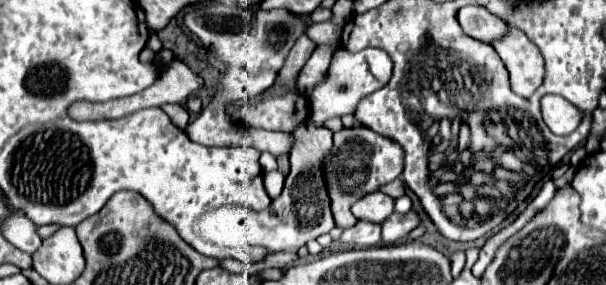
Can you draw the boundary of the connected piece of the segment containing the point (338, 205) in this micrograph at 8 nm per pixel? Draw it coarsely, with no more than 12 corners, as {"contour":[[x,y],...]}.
{"contour":[[368,127],[334,133],[324,181],[338,227],[394,181],[398,143]]}

